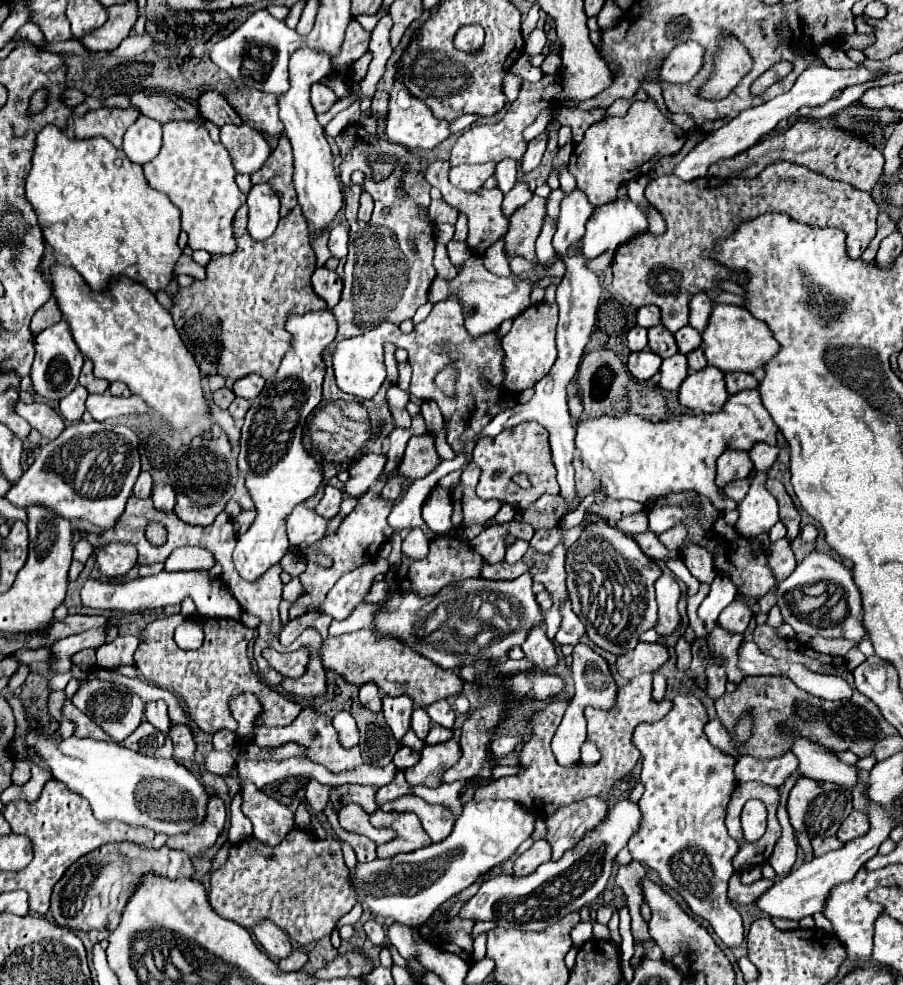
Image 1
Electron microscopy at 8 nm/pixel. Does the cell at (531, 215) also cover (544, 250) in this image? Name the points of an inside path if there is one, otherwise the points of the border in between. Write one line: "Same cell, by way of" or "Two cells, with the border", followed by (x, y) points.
Two cells, with the border (536, 260), (537, 257), (535, 253), (535, 242), (537, 241), (539, 234), (541, 233), (543, 222), (545, 221), (545, 218), (547, 216)

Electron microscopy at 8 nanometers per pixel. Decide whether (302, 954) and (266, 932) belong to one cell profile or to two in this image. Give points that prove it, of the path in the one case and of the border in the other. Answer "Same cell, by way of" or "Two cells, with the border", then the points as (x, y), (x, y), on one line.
Two cells, with the border (276, 961), (288, 957), (288, 955), (293, 951), (293, 948), (295, 946)

